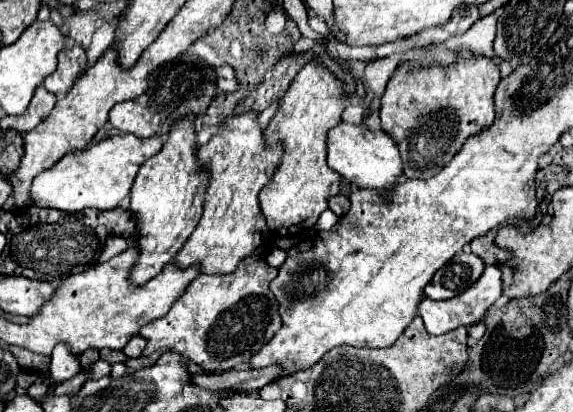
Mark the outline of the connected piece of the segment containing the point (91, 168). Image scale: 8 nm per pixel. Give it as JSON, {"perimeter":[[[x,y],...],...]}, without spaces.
{"perimeter":[[[114,135],[84,151],[68,153],[52,169],[40,173],[32,183],[32,201],[40,207],[54,207],[60,211],[80,211],[86,207],[108,211],[116,209],[128,197],[140,165],[162,149],[162,137],[154,135],[140,139],[134,135]]]}

